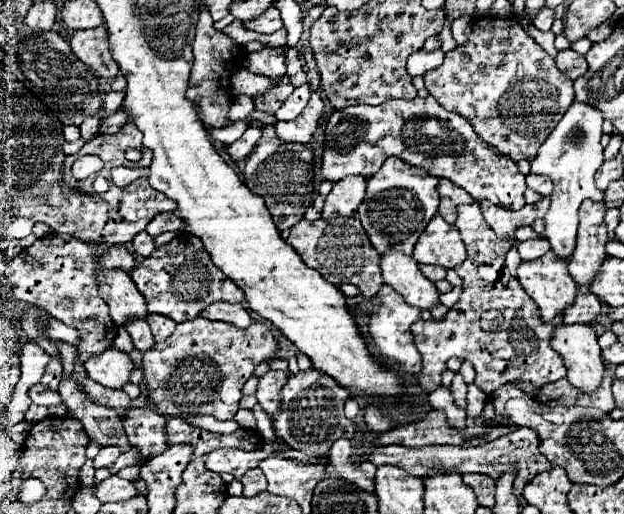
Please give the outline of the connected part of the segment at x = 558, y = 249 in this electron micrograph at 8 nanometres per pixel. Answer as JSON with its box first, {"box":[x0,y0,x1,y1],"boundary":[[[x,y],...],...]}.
{"box":[531,103,605,261],"boundary":[[[573,103],[569,111],[563,115],[563,119],[557,123],[557,127],[549,133],[545,143],[539,147],[537,157],[531,161],[531,173],[547,175],[553,181],[551,207],[549,207],[549,213],[543,217],[545,237],[551,243],[551,251],[563,261],[569,261],[575,249],[579,205],[585,199],[603,201],[603,193],[595,187],[595,181],[593,181],[595,171],[605,161],[603,147],[601,147],[601,125],[603,125],[603,117],[601,113],[597,113],[597,109],[589,105]]]}

